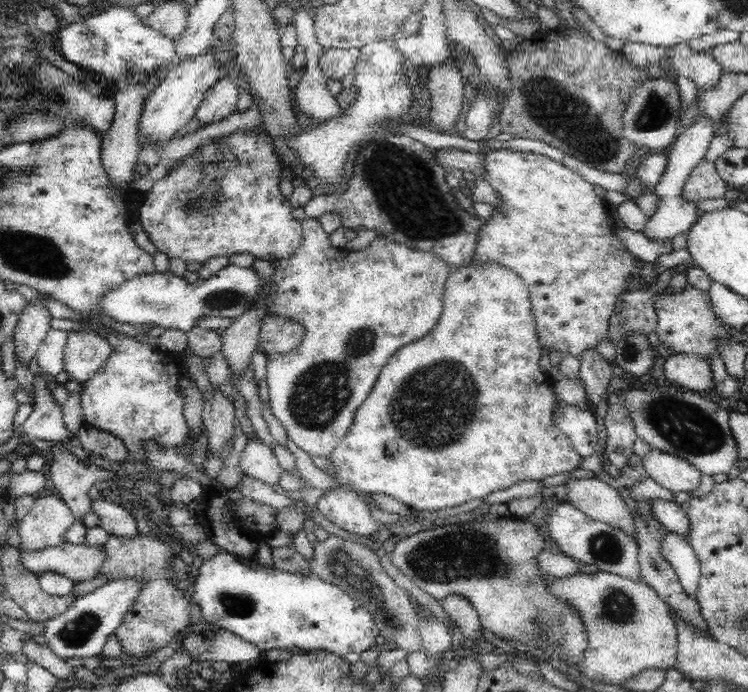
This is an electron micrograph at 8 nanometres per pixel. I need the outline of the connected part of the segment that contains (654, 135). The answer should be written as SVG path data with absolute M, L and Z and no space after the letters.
M658 77L658 80L650 78L648 84L638 84L628 100L628 106L624 110L624 136L637 144L639 147L659 151L667 149L675 142L675 138L683 129L681 124L681 96L679 88L676 88L676 77L670 80L664 80L664 77Z

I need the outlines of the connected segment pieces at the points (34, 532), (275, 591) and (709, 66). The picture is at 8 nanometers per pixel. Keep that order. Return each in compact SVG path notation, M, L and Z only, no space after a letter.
M46 496L36 498L36 501L29 513L19 521L18 534L20 535L21 546L19 550L40 550L50 546L62 544L62 536L68 530L68 527L75 521L74 514L66 506L66 503L60 498Z
M218 552L205 560L198 574L193 598L200 605L203 618L212 622L214 627L228 630L253 644L260 653L284 650L296 654L320 649L336 656L344 656L352 652L360 654L368 650L371 644L377 644L377 630L367 612L337 586L324 582L315 573L311 577L302 577L274 567L250 568L241 558Z
M687 43L670 46L669 56L675 63L677 76L681 75L694 83L694 89L710 90L720 84L724 71L708 53L694 53Z

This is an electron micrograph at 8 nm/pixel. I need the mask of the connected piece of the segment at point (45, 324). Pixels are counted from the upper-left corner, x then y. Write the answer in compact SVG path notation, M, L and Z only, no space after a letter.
M39 300L34 304L26 304L13 338L15 362L19 366L30 366L36 358L43 338L51 329L50 319L51 316L47 315Z

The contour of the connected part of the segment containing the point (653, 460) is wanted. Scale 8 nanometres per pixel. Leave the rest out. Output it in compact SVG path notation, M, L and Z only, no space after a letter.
M651 449L642 459L642 467L648 477L660 487L678 492L690 492L699 487L702 474L685 460Z

